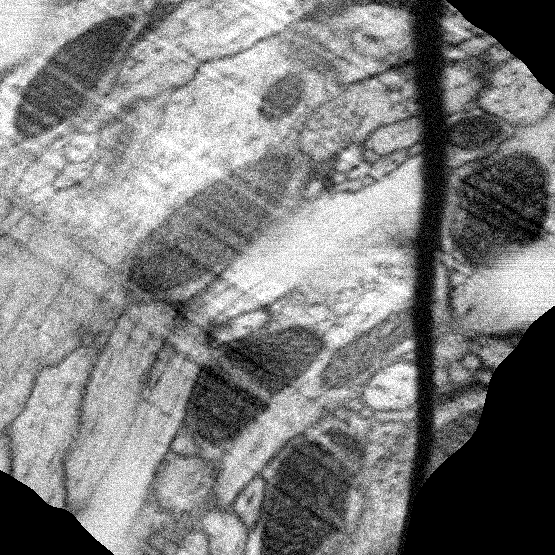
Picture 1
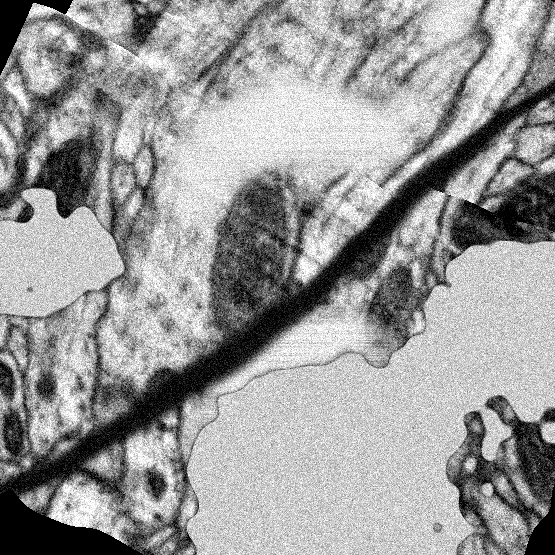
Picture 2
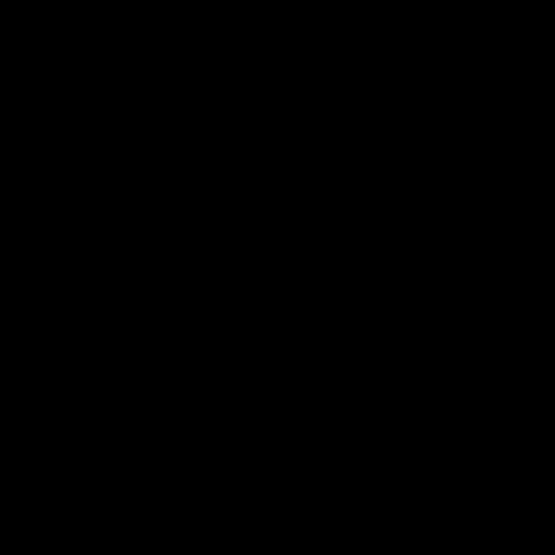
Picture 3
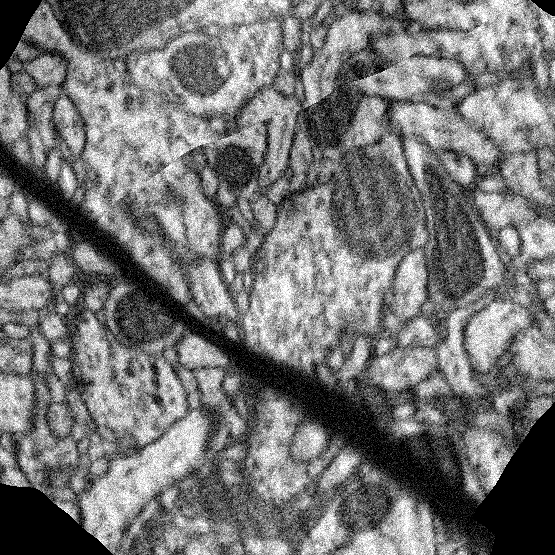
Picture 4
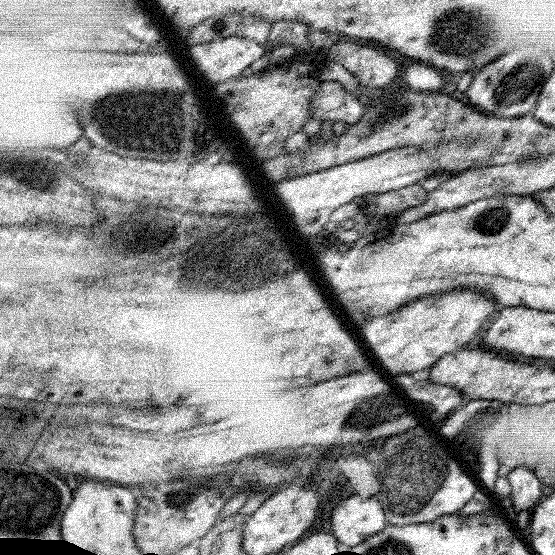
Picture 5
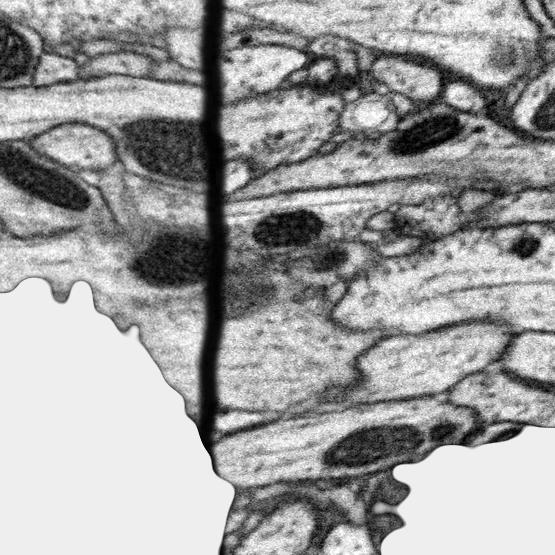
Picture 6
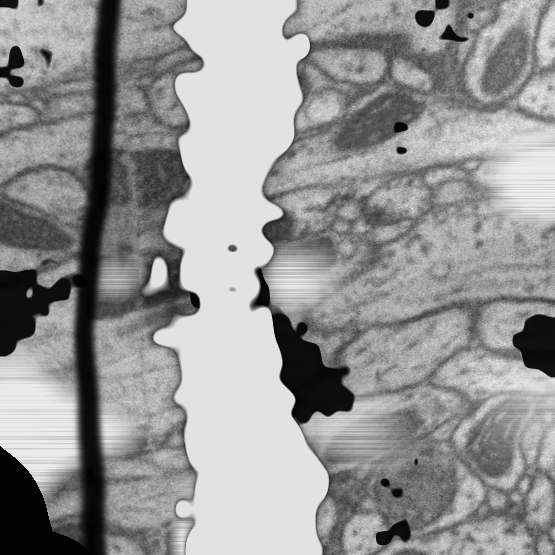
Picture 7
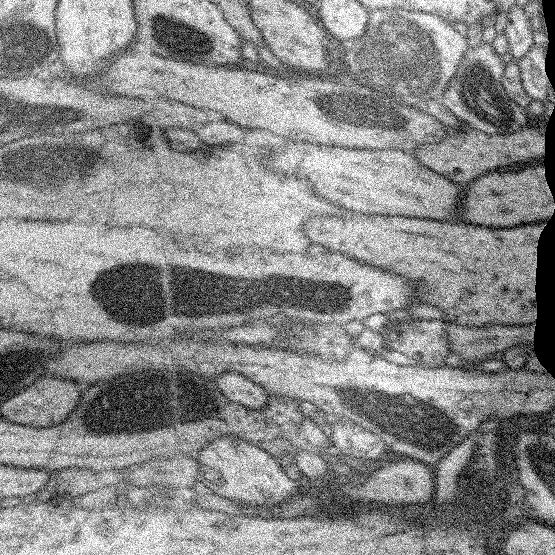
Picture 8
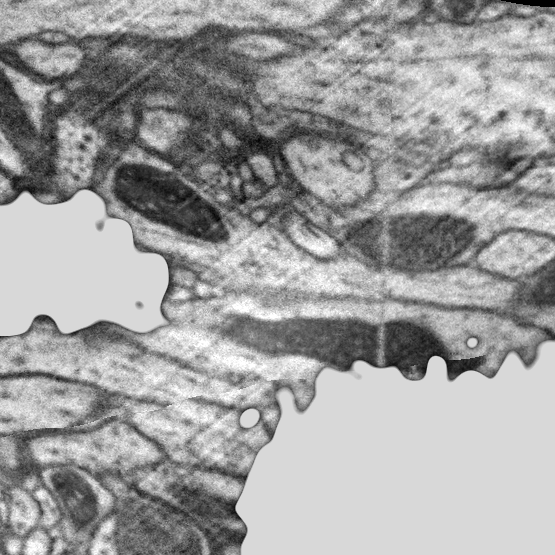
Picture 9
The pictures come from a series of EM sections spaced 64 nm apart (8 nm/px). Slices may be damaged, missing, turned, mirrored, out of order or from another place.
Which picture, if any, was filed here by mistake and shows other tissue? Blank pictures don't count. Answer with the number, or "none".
4

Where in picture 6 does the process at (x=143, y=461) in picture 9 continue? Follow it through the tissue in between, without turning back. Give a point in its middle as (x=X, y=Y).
(x=496, y=398)

